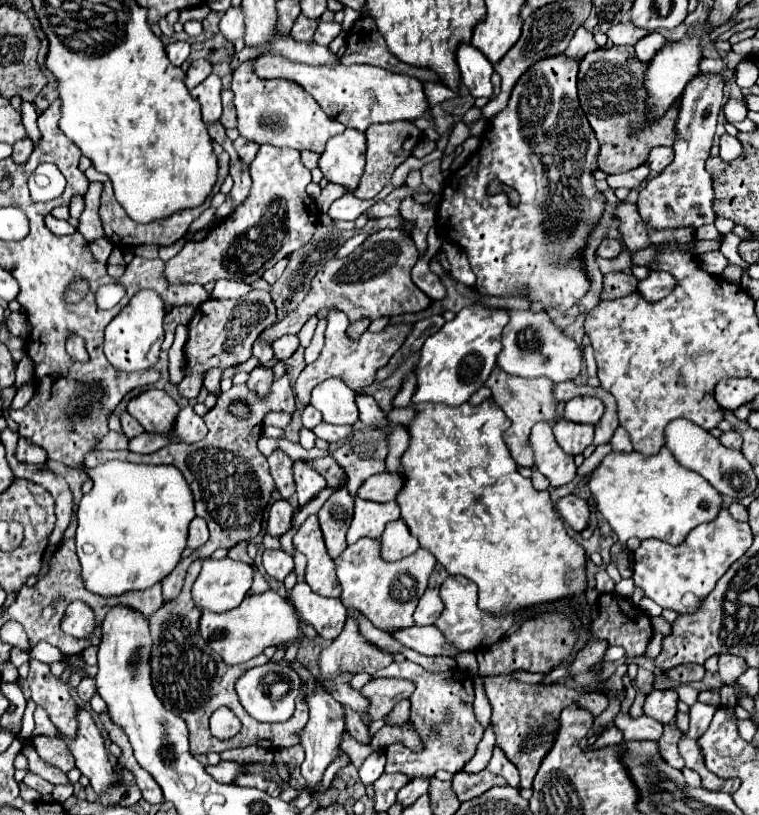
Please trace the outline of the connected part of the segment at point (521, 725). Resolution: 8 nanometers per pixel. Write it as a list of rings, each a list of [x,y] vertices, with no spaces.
[[[510,675],[500,677],[484,677],[484,691],[492,705],[490,725],[496,733],[496,747],[504,751],[504,755],[518,767],[520,771],[520,785],[532,787],[536,769],[544,759],[544,753],[552,749],[552,741],[556,739],[556,729],[560,727],[560,713],[566,705],[580,705],[588,709],[594,717],[598,717],[608,707],[608,697],[604,693],[584,693],[570,689],[566,685],[528,685],[520,683]]]

